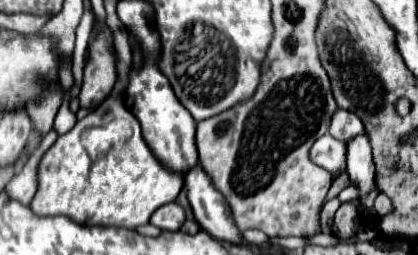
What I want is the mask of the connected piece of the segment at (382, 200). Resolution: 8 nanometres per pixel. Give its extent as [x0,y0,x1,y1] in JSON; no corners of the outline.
[374,192,391,217]

